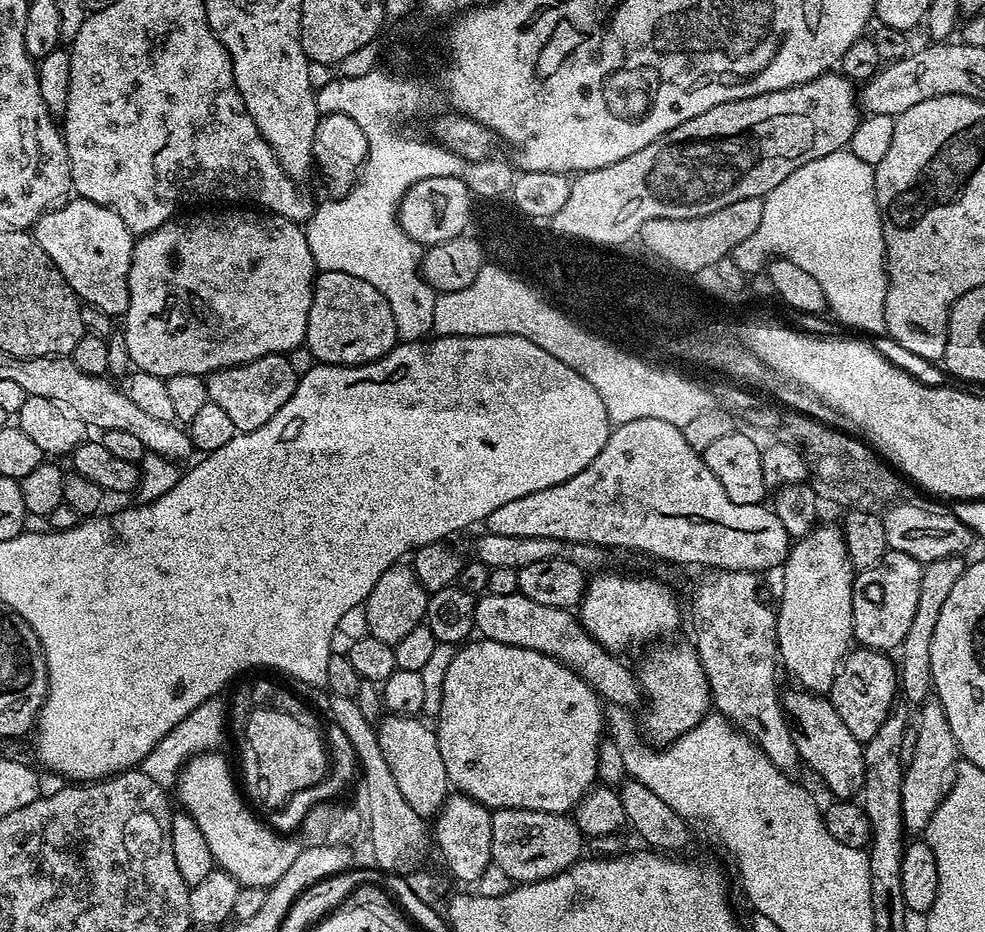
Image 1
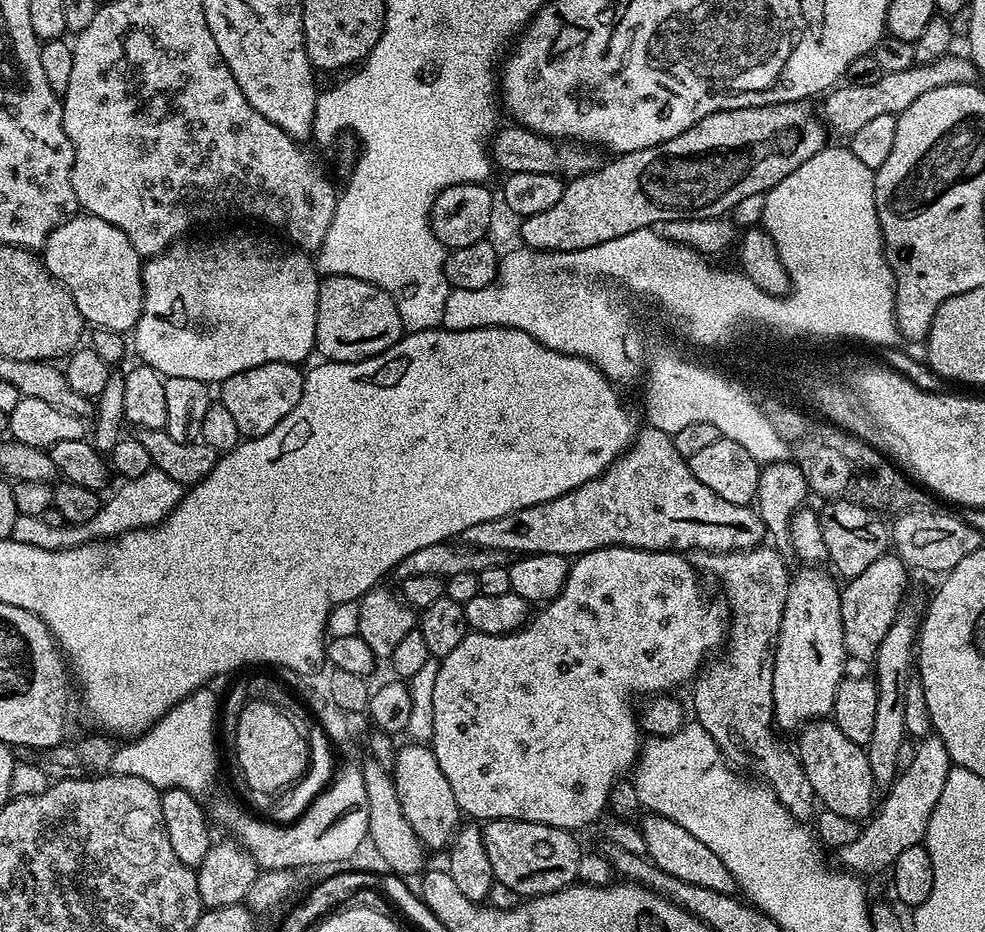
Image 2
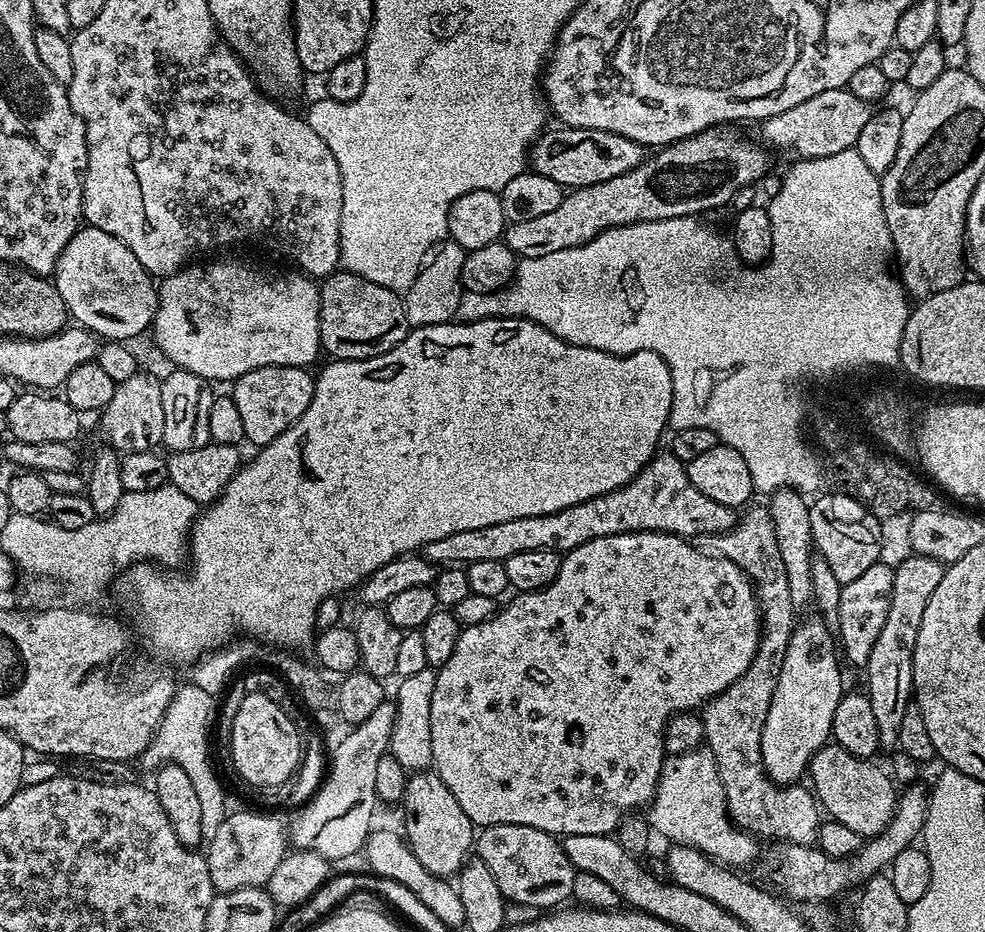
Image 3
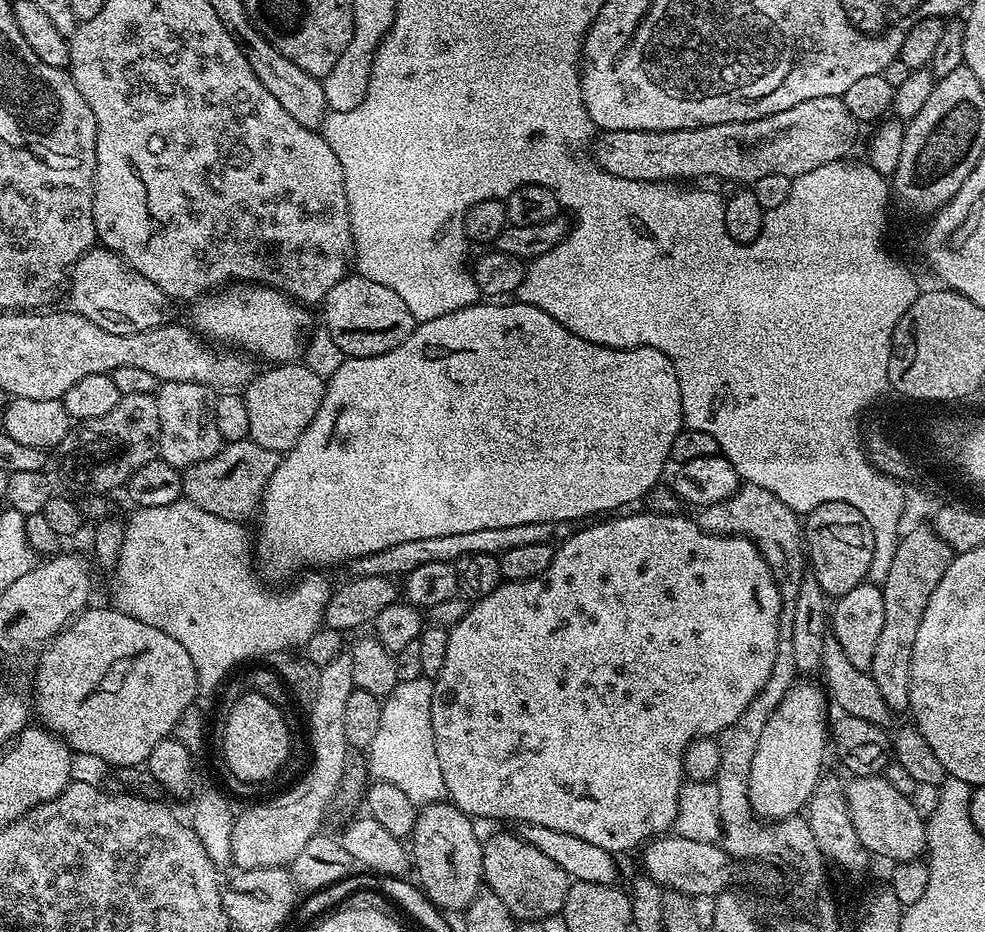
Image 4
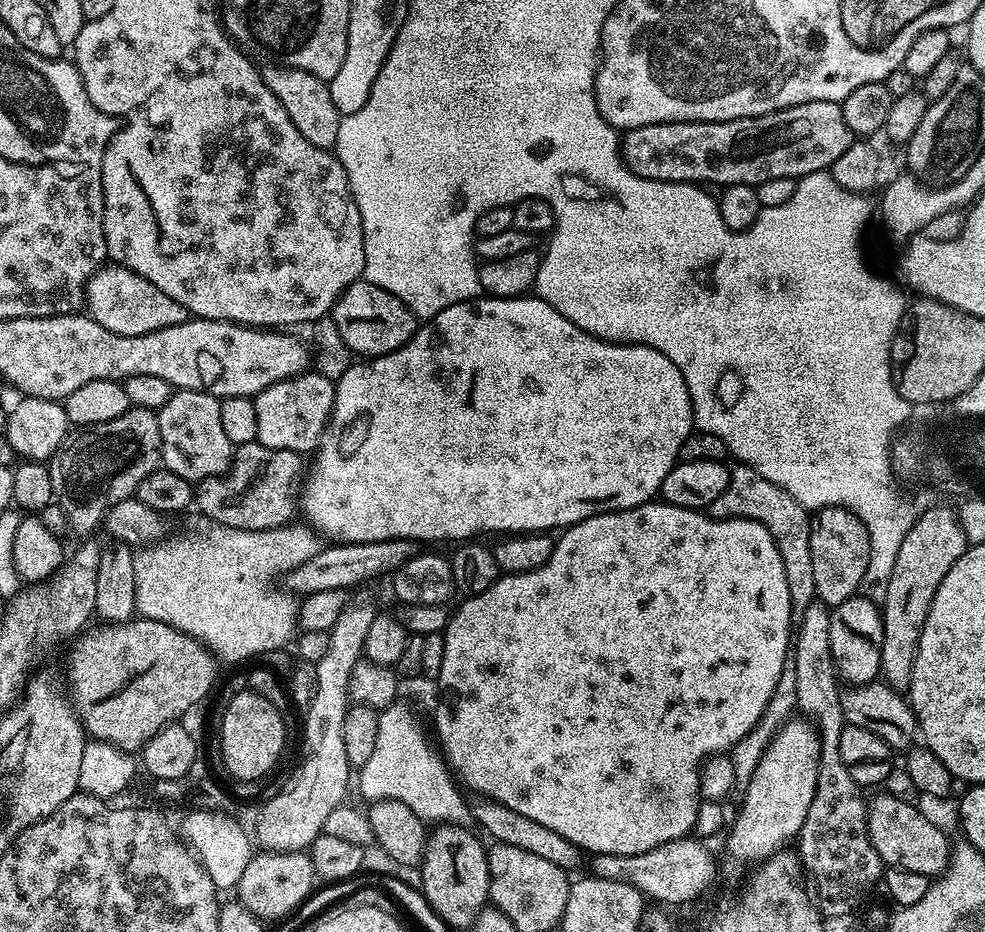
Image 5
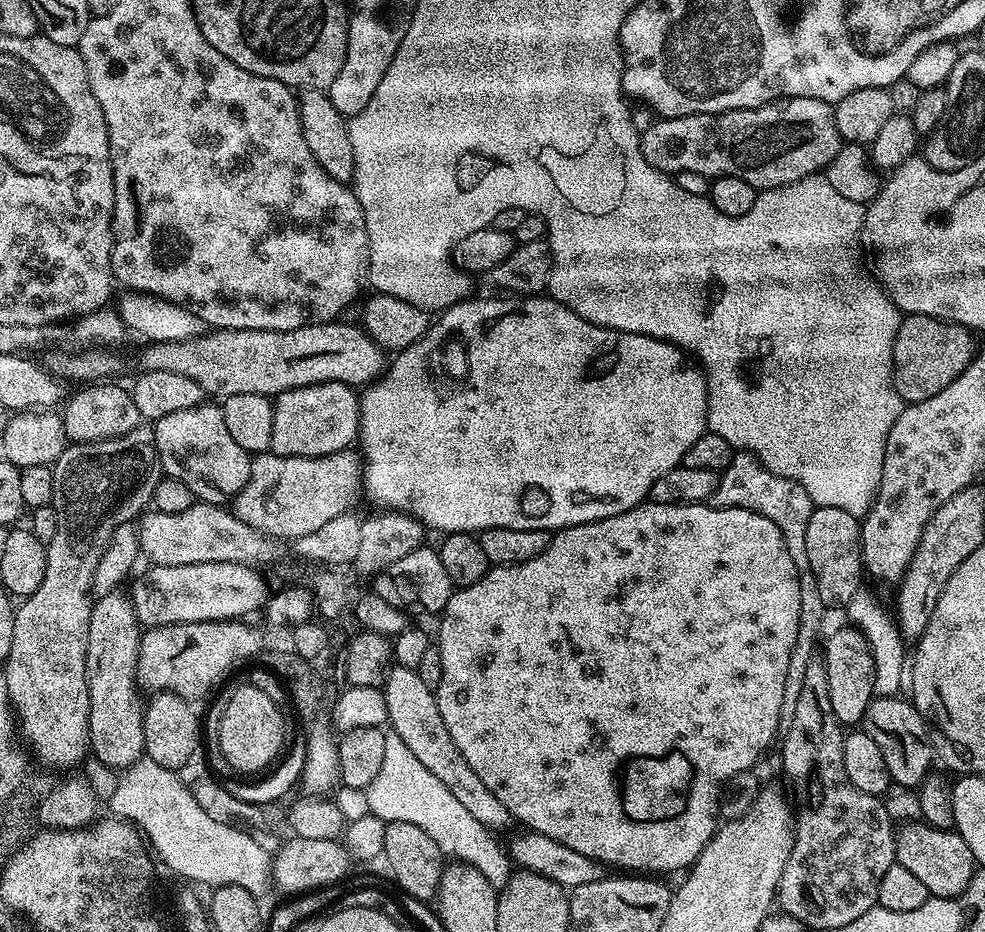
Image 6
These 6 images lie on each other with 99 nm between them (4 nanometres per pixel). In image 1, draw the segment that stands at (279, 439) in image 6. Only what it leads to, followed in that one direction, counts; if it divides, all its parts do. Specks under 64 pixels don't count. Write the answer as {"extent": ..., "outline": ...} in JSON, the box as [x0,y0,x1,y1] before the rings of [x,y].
{"extent":[206,354,298,433],"outline":[[[281,354],[220,368],[207,374],[206,379],[209,401],[230,417],[237,433],[242,433],[266,426],[266,422],[270,422],[270,418],[274,418],[274,414],[278,414],[278,410],[290,402],[296,389],[298,373],[294,366],[290,366],[287,355]]]}

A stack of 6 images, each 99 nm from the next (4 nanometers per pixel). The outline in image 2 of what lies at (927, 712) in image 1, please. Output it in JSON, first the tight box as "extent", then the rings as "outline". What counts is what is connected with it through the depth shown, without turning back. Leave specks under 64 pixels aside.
{"extent":[838,734,953,874],"outline":[[[929,734],[919,741],[914,762],[910,762],[910,770],[900,772],[887,789],[888,797],[884,800],[880,816],[878,812],[861,827],[856,842],[839,849],[838,856],[844,863],[841,865],[853,874],[880,872],[883,868],[885,871],[891,869],[902,850],[910,850],[910,846],[921,843],[928,832],[930,814],[934,814],[934,806],[938,806],[938,798],[942,798],[942,786],[953,766],[940,736]]]}

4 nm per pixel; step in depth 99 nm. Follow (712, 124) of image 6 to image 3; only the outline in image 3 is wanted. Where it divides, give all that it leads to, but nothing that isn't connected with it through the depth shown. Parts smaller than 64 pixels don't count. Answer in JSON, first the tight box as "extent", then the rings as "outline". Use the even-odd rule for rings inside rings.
{"extent":[528,88,873,190],"outline":[[[847,88],[822,90],[822,94],[814,94],[814,98],[806,98],[806,102],[798,102],[798,106],[790,106],[782,114],[772,116],[763,121],[764,132],[776,144],[781,144],[788,152],[793,152],[793,157],[801,160],[826,158],[830,154],[842,154],[842,150],[855,148],[858,142],[859,131],[873,118],[873,109],[862,98],[854,98]],[[549,127],[537,136],[528,153],[528,164],[531,171],[554,178],[554,182],[558,182],[565,190],[594,186],[598,182],[618,178],[618,174],[634,170],[634,166],[646,158],[645,145],[622,134],[614,134],[610,130],[555,127]]]}

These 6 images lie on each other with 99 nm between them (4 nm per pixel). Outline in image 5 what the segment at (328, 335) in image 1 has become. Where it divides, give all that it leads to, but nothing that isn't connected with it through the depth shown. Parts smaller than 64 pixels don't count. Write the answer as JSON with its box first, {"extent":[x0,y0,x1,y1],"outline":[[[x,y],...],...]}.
{"extent":[330,278,418,358],"outline":[[[363,278],[355,280],[336,299],[330,315],[348,351],[360,358],[375,358],[398,350],[415,334],[418,327],[416,315],[401,300],[394,298],[390,290],[382,290],[382,286],[374,286],[374,282]]]}

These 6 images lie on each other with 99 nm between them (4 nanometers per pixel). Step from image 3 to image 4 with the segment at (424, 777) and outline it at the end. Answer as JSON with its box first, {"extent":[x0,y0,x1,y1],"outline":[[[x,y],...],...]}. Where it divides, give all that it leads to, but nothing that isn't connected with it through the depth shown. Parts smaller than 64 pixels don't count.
{"extent":[410,802,484,914],"outline":[[[451,802],[423,805],[416,814],[410,837],[410,860],[414,872],[416,868],[415,879],[424,895],[448,914],[463,913],[482,888],[484,846],[481,837],[476,837],[475,826],[473,817],[467,816]]]}

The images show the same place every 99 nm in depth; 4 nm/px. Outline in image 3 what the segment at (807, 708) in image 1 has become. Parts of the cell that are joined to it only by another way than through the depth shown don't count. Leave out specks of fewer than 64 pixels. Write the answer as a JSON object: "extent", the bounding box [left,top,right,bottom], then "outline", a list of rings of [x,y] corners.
{"extent":[807,742,898,838],"outline":[[[829,742],[817,750],[807,770],[807,775],[812,776],[811,791],[820,801],[821,809],[863,838],[877,836],[888,825],[896,815],[898,799],[898,788],[891,775],[872,763],[876,762],[850,754],[842,750],[840,744]]]}

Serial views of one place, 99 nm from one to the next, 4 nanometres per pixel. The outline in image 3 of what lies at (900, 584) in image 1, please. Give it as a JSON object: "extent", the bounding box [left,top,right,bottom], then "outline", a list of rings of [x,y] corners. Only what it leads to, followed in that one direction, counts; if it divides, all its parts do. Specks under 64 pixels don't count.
{"extent":[838,562,894,665],"outline":[[[878,562],[870,566],[870,570],[854,578],[854,582],[843,585],[840,593],[842,602],[838,602],[838,644],[842,649],[845,661],[852,664],[867,665],[870,650],[874,650],[874,642],[878,642],[878,634],[882,634],[882,626],[886,626],[886,614],[890,614],[890,600],[894,586],[894,568],[890,563]]]}

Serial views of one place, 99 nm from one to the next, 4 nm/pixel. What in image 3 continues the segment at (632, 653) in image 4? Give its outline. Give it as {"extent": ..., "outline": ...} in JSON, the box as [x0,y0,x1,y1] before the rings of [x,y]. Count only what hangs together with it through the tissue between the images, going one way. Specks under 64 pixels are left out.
{"extent":[430,532,760,838],"outline":[[[627,532],[626,534],[610,534],[602,538],[594,538],[590,542],[582,542],[574,550],[563,553],[558,570],[558,578],[549,588],[543,588],[537,592],[521,592],[513,595],[513,600],[508,605],[501,607],[495,615],[489,617],[478,625],[470,625],[461,631],[458,638],[458,646],[454,646],[454,654],[438,669],[436,681],[434,682],[434,694],[430,698],[430,746],[432,747],[431,767],[440,775],[442,782],[450,786],[450,794],[458,798],[458,806],[466,810],[466,818],[472,820],[473,825],[485,828],[491,824],[517,824],[518,826],[534,826],[534,830],[548,832],[551,836],[563,838],[574,834],[598,834],[606,836],[615,833],[617,827],[623,822],[625,816],[633,810],[643,809],[651,805],[652,796],[660,781],[660,771],[666,759],[664,750],[664,730],[668,721],[673,716],[679,716],[682,712],[703,709],[708,703],[719,694],[730,687],[735,680],[742,678],[754,658],[754,654],[760,645],[760,603],[756,600],[756,590],[748,575],[734,562],[726,558],[718,558],[710,554],[702,554],[696,549],[695,543],[689,542],[685,537],[674,536],[671,532]]]}

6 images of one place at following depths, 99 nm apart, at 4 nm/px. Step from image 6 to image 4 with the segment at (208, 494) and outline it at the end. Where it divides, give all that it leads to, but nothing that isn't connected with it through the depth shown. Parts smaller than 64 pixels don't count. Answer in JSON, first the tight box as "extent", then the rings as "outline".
{"extent":[154,380,222,470],"outline":[[[166,380],[157,387],[154,395],[158,402],[158,426],[160,427],[159,459],[164,460],[170,466],[183,470],[194,466],[194,462],[206,462],[206,458],[214,458],[214,454],[220,452],[222,441],[218,434],[218,422],[214,422],[216,396],[209,385]]]}

